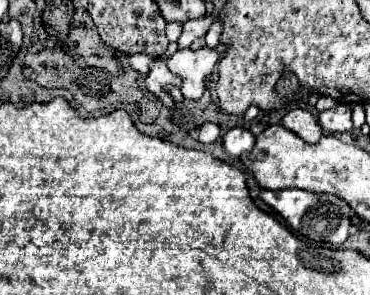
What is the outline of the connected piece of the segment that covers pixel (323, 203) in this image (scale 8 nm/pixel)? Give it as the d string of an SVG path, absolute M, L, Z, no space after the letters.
M282 189L282 191L260 191L260 199L270 205L276 213L282 215L282 219L296 231L302 233L302 237L318 243L330 243L340 247L348 239L350 229L350 205L330 193L310 193L304 189Z

